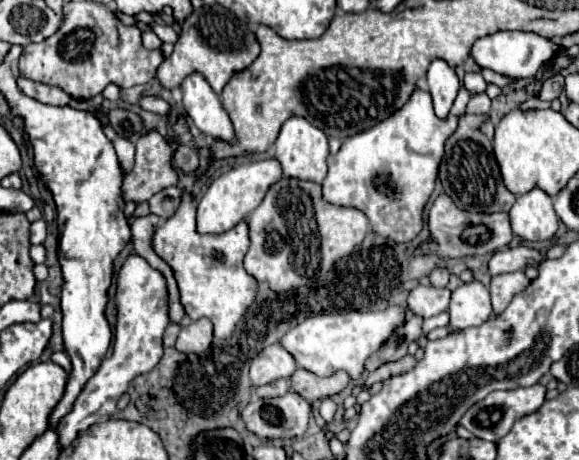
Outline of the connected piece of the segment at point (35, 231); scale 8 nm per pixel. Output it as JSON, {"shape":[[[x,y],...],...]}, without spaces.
{"shape":[[[36,220],[30,224],[30,242],[32,244],[42,244],[46,238],[46,224],[42,220]]]}

